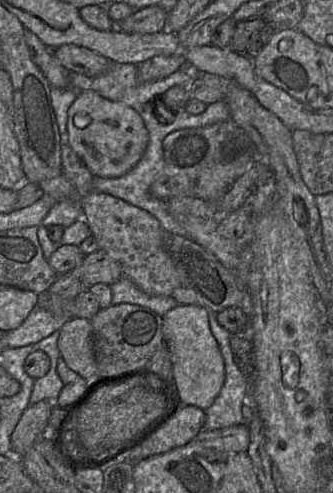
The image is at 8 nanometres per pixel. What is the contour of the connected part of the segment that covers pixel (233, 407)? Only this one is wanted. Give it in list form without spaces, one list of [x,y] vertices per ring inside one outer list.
[[[208,311],[209,325],[217,341],[225,365],[225,382],[214,403],[206,409],[202,430],[219,430],[244,424],[242,406],[249,379],[234,363],[230,347],[231,334],[216,319],[217,313]]]

